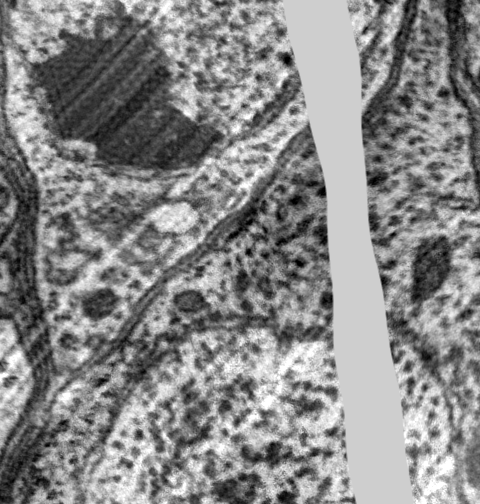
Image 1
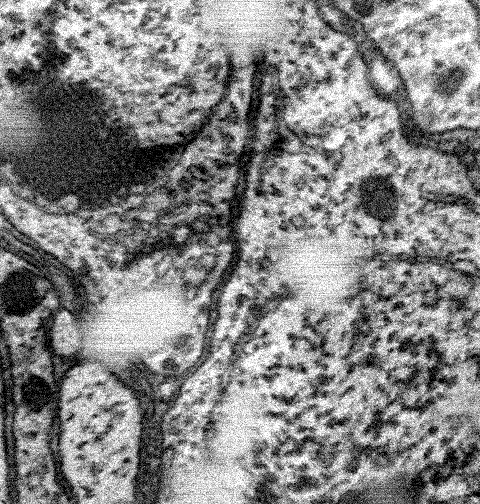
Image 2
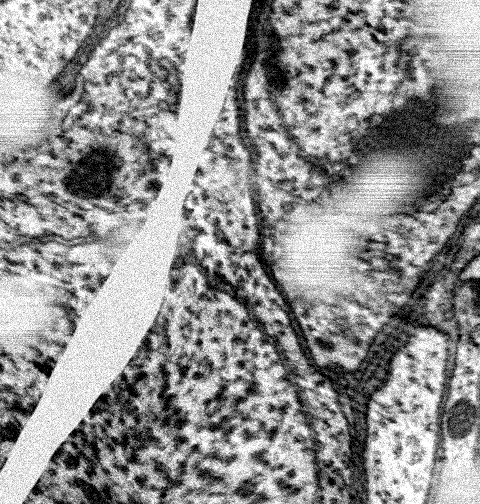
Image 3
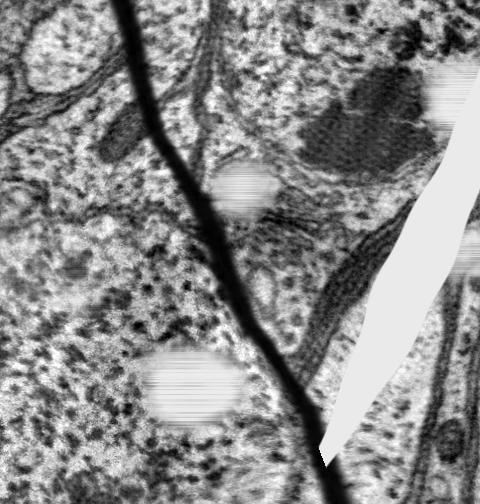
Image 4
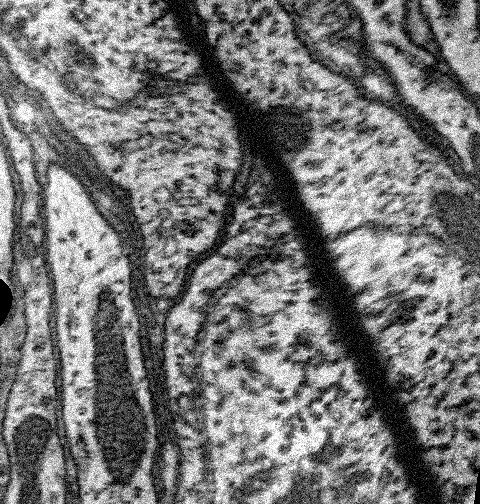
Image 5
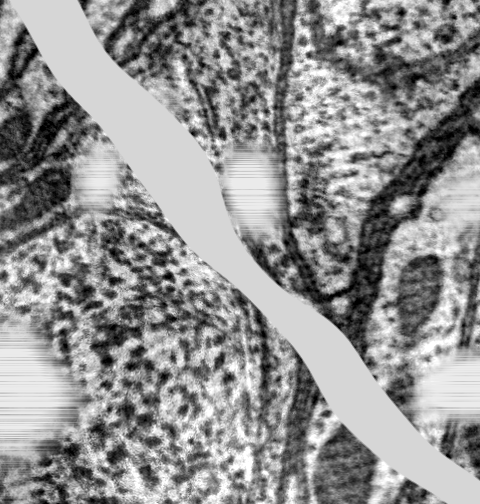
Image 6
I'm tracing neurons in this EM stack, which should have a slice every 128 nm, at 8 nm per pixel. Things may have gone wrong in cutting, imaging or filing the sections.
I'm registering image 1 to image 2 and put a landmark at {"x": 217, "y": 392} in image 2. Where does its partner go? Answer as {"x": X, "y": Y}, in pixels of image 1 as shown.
{"x": 117, "y": 383}

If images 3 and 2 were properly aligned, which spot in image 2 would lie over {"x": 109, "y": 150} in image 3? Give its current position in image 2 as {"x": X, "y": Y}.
{"x": 347, "y": 156}

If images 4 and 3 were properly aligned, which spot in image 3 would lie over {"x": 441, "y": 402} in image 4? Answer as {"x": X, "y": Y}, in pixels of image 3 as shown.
{"x": 455, "y": 396}

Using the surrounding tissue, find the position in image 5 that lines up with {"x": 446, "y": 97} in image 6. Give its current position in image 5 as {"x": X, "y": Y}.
{"x": 68, "y": 86}

